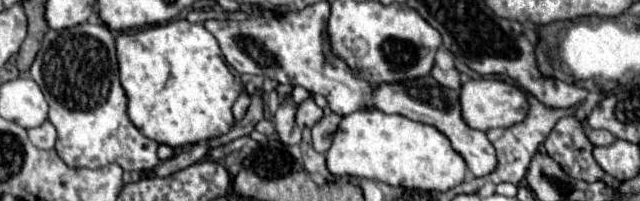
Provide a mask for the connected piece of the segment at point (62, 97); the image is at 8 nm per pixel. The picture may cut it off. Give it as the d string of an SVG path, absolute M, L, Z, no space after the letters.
M78 24L68 30L48 30L42 40L42 48L30 68L30 76L44 92L50 116L48 120L58 130L56 152L70 168L102 168L108 164L118 164L124 170L150 172L160 160L156 156L158 142L146 138L128 118L128 98L118 80L118 62L114 50L114 36L104 24Z

